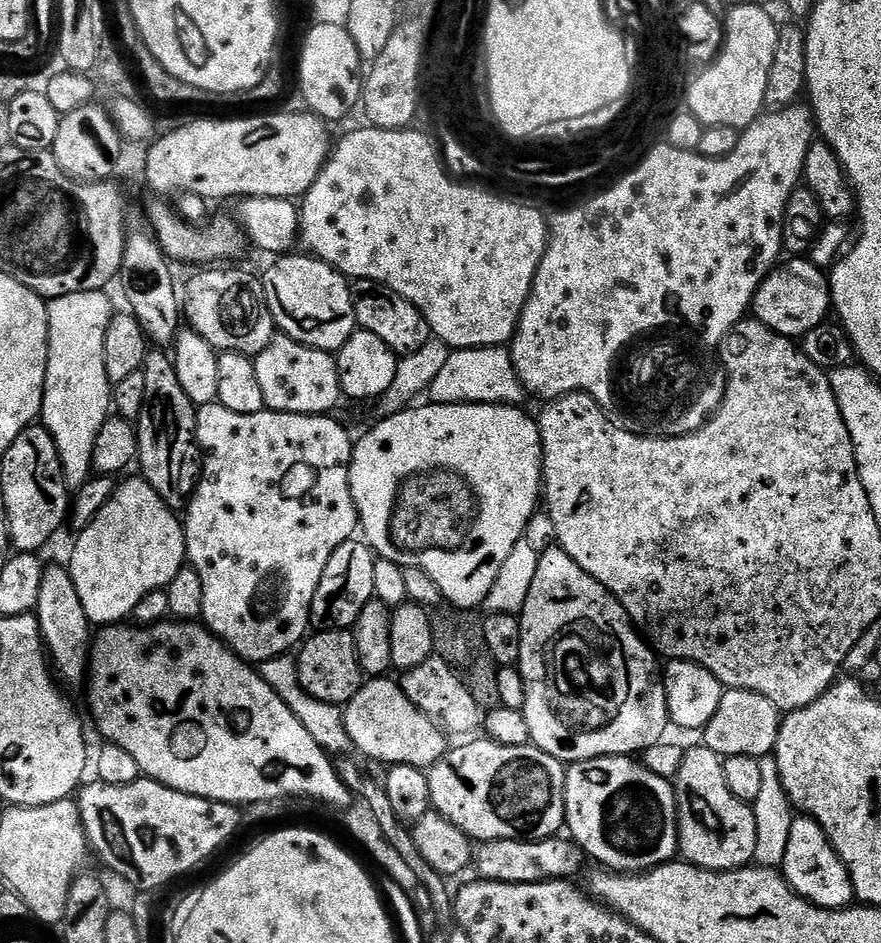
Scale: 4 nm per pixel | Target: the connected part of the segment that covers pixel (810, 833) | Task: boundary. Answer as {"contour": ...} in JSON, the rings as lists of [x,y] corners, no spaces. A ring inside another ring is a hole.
{"contour":[[[797,815],[790,826],[782,875],[803,900],[809,900],[819,908],[847,908],[853,903],[850,874],[834,846],[828,841],[828,835],[822,830],[822,826],[818,826],[818,822],[810,816]]]}

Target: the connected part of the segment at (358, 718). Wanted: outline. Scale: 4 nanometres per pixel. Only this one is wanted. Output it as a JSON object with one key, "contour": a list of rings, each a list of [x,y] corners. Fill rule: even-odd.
{"contour":[[[369,679],[343,709],[346,734],[352,740],[352,748],[360,751],[361,757],[381,760],[385,766],[405,764],[423,770],[430,769],[448,753],[449,737],[439,724],[422,714],[422,710],[418,710],[418,706],[406,698],[395,679],[388,679]]]}

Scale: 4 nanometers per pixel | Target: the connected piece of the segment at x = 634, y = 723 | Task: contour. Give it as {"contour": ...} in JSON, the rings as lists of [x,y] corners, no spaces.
{"contour":[[[551,547],[540,552],[534,582],[530,582],[530,594],[526,594],[524,608],[518,613],[518,667],[524,679],[531,743],[565,765],[599,756],[635,757],[643,754],[650,746],[661,743],[665,739],[664,731],[670,728],[658,664],[656,668],[657,653],[632,623],[616,597],[611,596],[594,577],[586,574],[586,570],[582,570],[582,566],[578,566],[578,562],[574,562],[574,558],[570,558],[563,548]]]}

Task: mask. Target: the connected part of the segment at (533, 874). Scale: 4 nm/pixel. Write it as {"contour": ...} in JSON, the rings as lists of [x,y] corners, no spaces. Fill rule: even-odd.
{"contour":[[[571,838],[546,840],[485,840],[474,848],[474,872],[479,879],[507,884],[540,884],[543,880],[567,880],[579,874],[586,857]]]}

